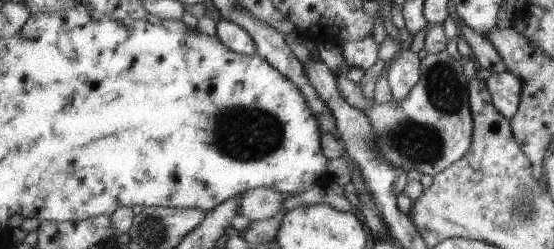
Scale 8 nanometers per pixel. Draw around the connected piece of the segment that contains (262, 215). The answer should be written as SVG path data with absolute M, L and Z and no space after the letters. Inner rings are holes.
M272 188L251 189L243 194L241 215L249 216L254 221L270 219L283 212L287 195Z

